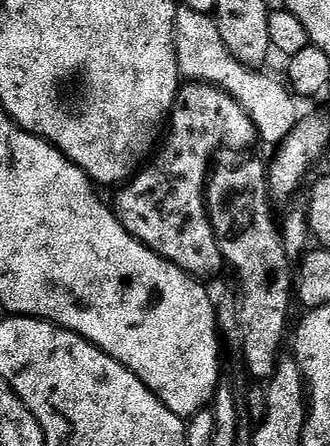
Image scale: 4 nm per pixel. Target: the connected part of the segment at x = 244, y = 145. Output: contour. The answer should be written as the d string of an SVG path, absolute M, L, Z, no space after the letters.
M209 82L181 85L162 145L135 178L115 191L116 219L126 232L130 232L130 236L193 278L215 279L219 275L216 273L225 269L226 263L220 251L220 242L216 239L216 229L208 218L208 161L212 153L223 146L248 150L257 142L256 126L250 116L225 90L211 86Z

